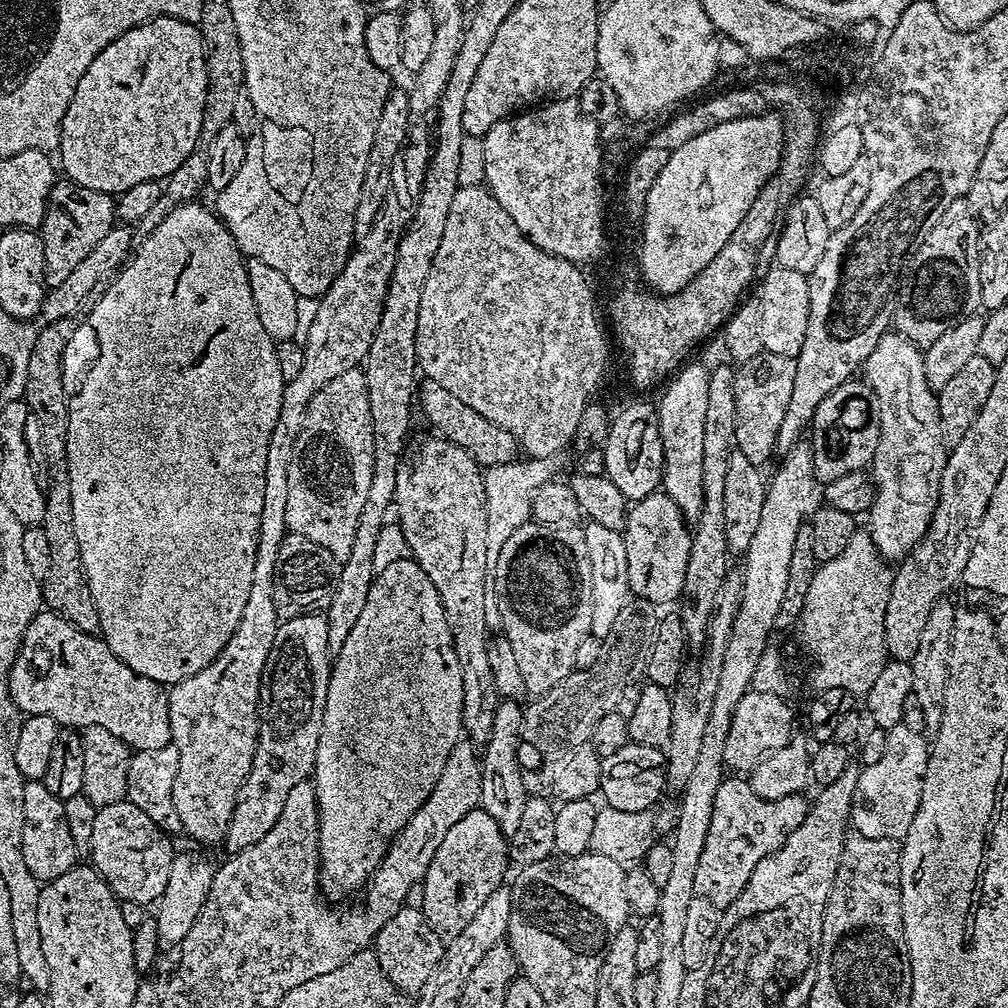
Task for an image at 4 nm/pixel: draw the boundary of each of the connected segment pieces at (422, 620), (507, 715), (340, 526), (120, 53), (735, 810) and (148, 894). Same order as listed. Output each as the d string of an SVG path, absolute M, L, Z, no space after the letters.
M407 558L393 562L386 570L376 573L370 586L370 594L366 594L366 606L362 606L362 614L358 622L354 622L354 630L350 630L342 650L331 661L328 673L328 689L326 690L326 706L322 714L322 730L318 738L318 754L316 755L316 771L314 787L316 790L316 815L320 829L320 862L318 865L318 888L329 901L340 900L351 892L356 892L368 880L368 875L379 869L381 860L388 853L388 845L400 833L402 826L414 818L414 810L430 798L430 790L438 782L438 774L446 766L446 758L450 758L450 750L462 738L462 670L458 666L458 654L452 645L452 635L446 622L446 614L442 610L442 598L438 598L438 590L434 590L434 582L426 578L426 570L418 566L416 561Z
M501 699L494 714L494 726L490 730L488 743L482 748L482 794L479 807L484 809L494 822L504 832L505 837L510 838L514 830L518 830L518 821L522 818L522 810L526 806L530 795L530 789L524 785L526 773L520 767L520 754L522 751L522 726L524 725L524 708L515 699Z
M351 368L346 370L346 374L338 374L338 378L326 382L326 386L322 386L322 390L318 390L318 394L314 394L314 398L310 398L310 406L306 410L302 422L302 434L298 434L298 442L294 442L292 447L292 461L286 478L286 526L289 532L302 534L302 538L310 538L310 542L318 542L318 546L330 550L330 554L334 554L334 558L338 561L343 562L346 558L350 558L350 550L354 547L354 530L358 530L358 518L362 518L362 506L366 506L366 494L370 494L370 478L373 474L374 422L370 422L370 394L363 371L360 368Z
M153 16L145 24L135 25L130 31L119 33L116 39L110 40L109 45L90 62L90 70L82 74L82 78L78 81L78 90L74 90L74 98L70 98L70 106L66 106L66 118L62 118L58 149L58 155L60 155L58 164L63 175L86 190L98 190L109 194L119 194L130 190L130 186L138 186L138 182L163 181L174 170L178 170L178 166L182 166L182 162L186 162L188 155L201 143L200 131L202 130L202 114L206 106L207 85L204 43L200 29L195 23L179 16Z
M729 775L714 794L714 814L710 817L710 830L706 833L706 846L698 871L694 873L694 890L697 896L714 902L718 909L726 909L742 894L750 882L750 874L770 854L774 854L802 826L810 807L804 794L767 800L754 794L751 783L739 775Z
M125 798L114 802L114 806L102 806L96 809L94 834L90 834L90 846L87 851L92 855L91 867L96 869L99 876L106 882L106 886L110 886L117 900L129 900L152 906L155 905L166 887L166 882L169 881L174 849L172 850L172 844L168 840L171 840L169 833L161 830L154 822L150 822L150 818L146 818L146 814L138 810L138 806L134 806Z

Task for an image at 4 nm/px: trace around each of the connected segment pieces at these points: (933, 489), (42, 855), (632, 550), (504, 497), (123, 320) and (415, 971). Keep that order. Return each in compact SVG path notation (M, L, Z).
M885 334L870 350L862 379L872 391L874 415L880 425L878 450L870 465L876 493L866 516L866 528L881 556L889 562L899 562L930 526L949 449L940 429L938 396L926 382L924 358L917 345L902 335Z
M43 780L27 781L22 794L22 858L26 858L30 874L41 882L53 880L66 874L66 870L77 867L76 856L78 849L66 826L64 801L50 794Z
M657 490L635 501L629 507L628 523L624 525L622 535L626 542L631 595L653 606L661 606L667 600L679 601L684 590L692 532L683 510L674 502L674 498L670 498L663 490Z
M567 449L553 454L529 457L526 462L515 460L510 463L495 464L485 469L484 485L487 498L486 570L495 573L499 555L506 541L515 530L531 521L534 494L541 486L551 483L556 474L564 471L572 462Z
M200 202L183 204L162 222L158 222L151 229L148 240L135 245L130 259L124 267L117 271L114 279L99 293L98 299L91 305L92 308L92 332L96 335L96 344L100 347L100 353L92 364L92 369L84 376L84 392L71 393L67 401L68 406L68 436L64 439L66 446L66 458L68 459L68 473L70 474L70 502L74 506L74 534L78 538L78 550L84 567L84 577L90 586L90 594L94 598L94 606L98 610L98 622L100 623L99 635L110 646L110 650L118 659L130 666L134 674L142 678L150 678L162 686L171 686L180 680L190 678L190 674L198 674L230 642L234 630L238 630L238 622L242 618L242 609L246 606L246 597L250 595L250 581L254 579L254 558L258 550L258 522L262 522L262 497L266 494L266 446L270 446L270 434L274 434L274 422L278 422L278 410L282 410L282 390L285 380L282 378L282 370L278 370L278 354L276 353L277 341L266 334L262 321L258 318L258 310L254 307L254 294L250 294L250 278L246 257L236 244L236 239L230 234L228 227L220 221L211 207L203 208Z
M400 906L378 930L374 941L374 951L378 960L378 966L386 974L390 983L405 994L415 994L426 986L426 978L434 974L434 966L442 962L445 941L428 925L423 911L416 906Z

